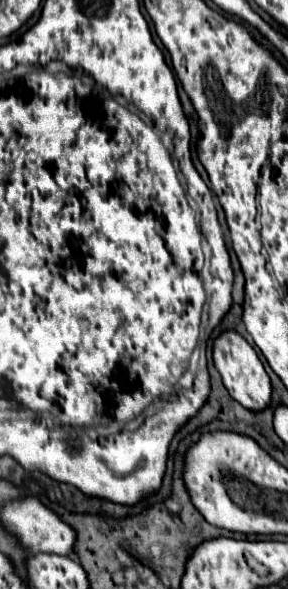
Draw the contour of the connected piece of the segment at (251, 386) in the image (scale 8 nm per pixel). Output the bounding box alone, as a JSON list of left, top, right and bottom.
[213,329,271,411]

